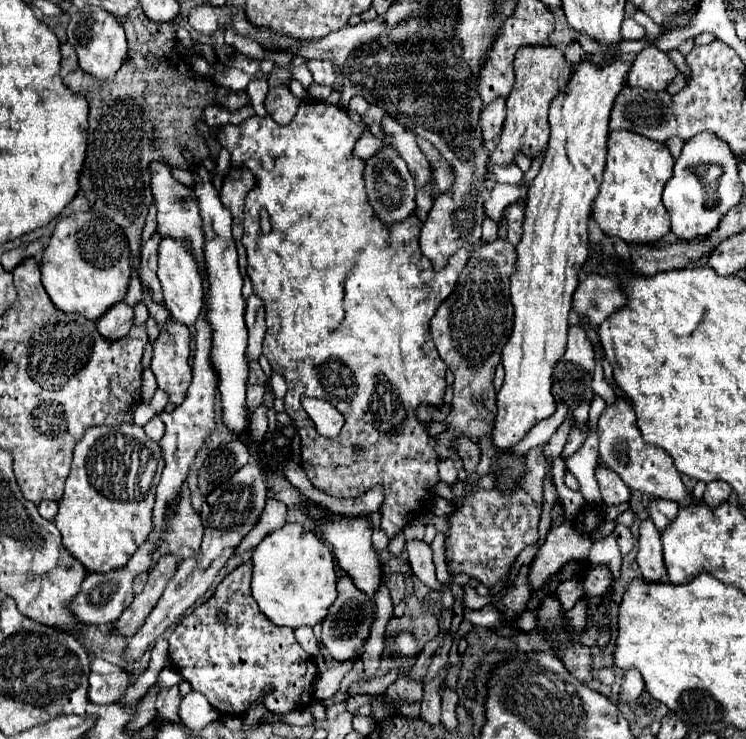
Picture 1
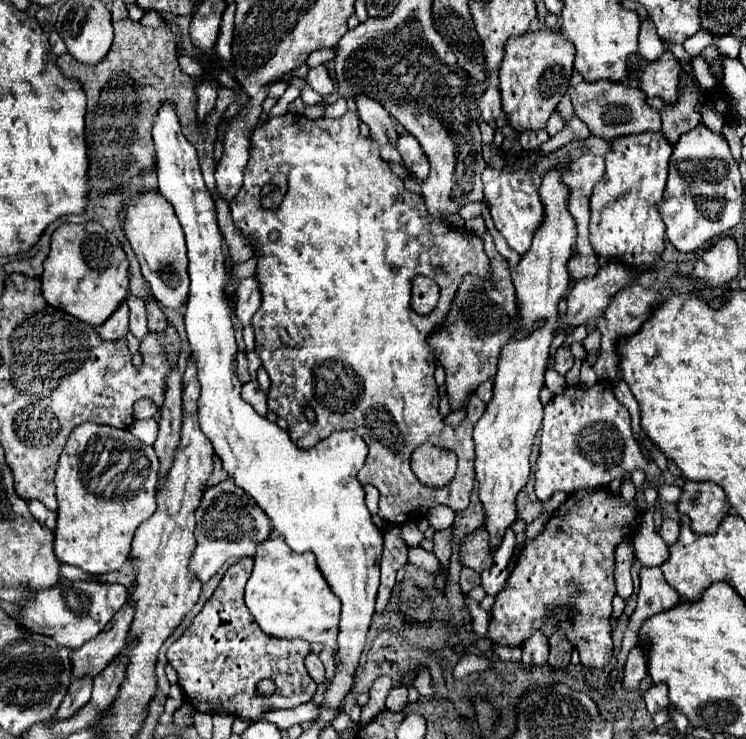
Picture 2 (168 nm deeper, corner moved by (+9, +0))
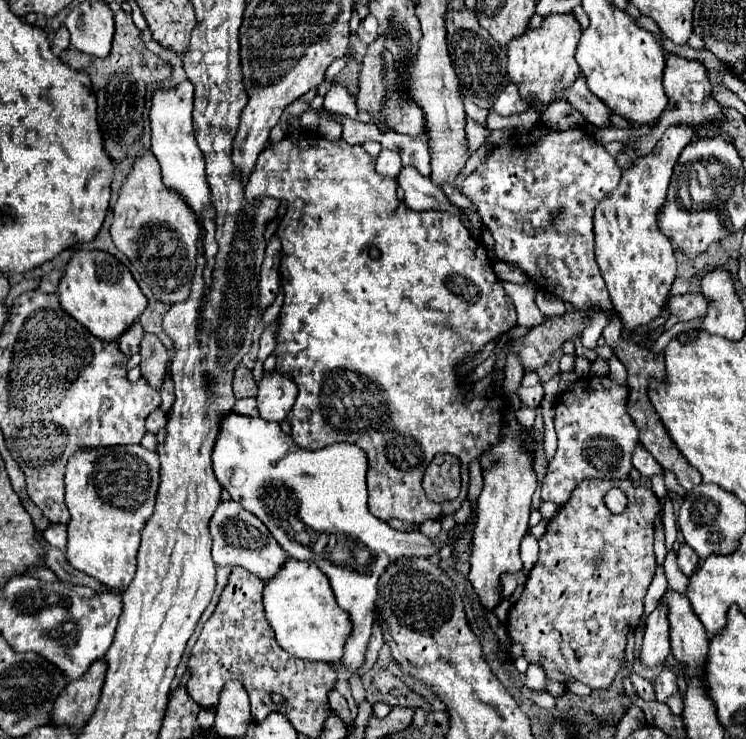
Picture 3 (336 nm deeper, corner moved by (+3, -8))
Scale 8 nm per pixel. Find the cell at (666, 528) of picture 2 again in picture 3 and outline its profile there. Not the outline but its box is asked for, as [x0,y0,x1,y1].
[678,546,698,576]

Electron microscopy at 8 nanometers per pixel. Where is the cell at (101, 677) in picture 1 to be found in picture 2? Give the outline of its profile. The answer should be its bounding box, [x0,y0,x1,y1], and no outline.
[54,676,92,718]

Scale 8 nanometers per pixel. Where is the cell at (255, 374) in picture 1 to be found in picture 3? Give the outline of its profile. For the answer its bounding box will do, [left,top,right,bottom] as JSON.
[234,364,256,400]

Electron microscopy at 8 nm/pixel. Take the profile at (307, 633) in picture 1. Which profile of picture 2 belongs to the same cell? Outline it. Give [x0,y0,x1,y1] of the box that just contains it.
[306,652,324,684]

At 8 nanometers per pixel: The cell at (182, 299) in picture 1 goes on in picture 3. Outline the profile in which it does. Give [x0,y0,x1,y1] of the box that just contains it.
[112,150,200,302]

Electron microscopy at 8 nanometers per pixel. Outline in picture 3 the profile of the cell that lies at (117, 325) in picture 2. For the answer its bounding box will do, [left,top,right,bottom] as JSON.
[120,322,144,356]

